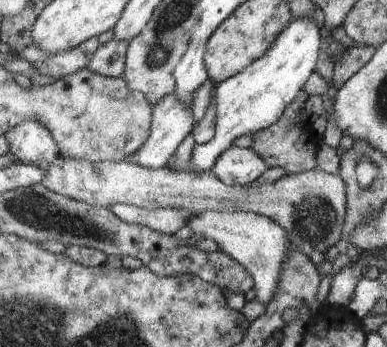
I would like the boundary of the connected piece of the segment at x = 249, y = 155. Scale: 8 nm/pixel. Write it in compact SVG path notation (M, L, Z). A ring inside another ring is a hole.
M233 145L217 158L210 171L225 185L249 186L255 183L267 168L267 163L256 150Z

